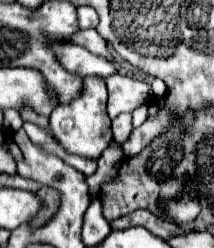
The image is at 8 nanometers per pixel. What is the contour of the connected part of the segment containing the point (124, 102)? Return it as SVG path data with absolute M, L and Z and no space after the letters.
M110 75L104 81L108 87L108 115L112 119L124 111L134 111L136 107L148 103L154 95L148 83L130 77Z

